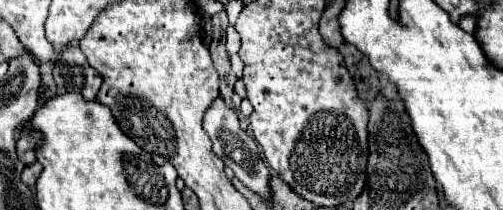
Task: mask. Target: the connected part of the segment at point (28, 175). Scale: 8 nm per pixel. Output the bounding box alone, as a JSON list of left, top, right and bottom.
[21,163,41,187]

